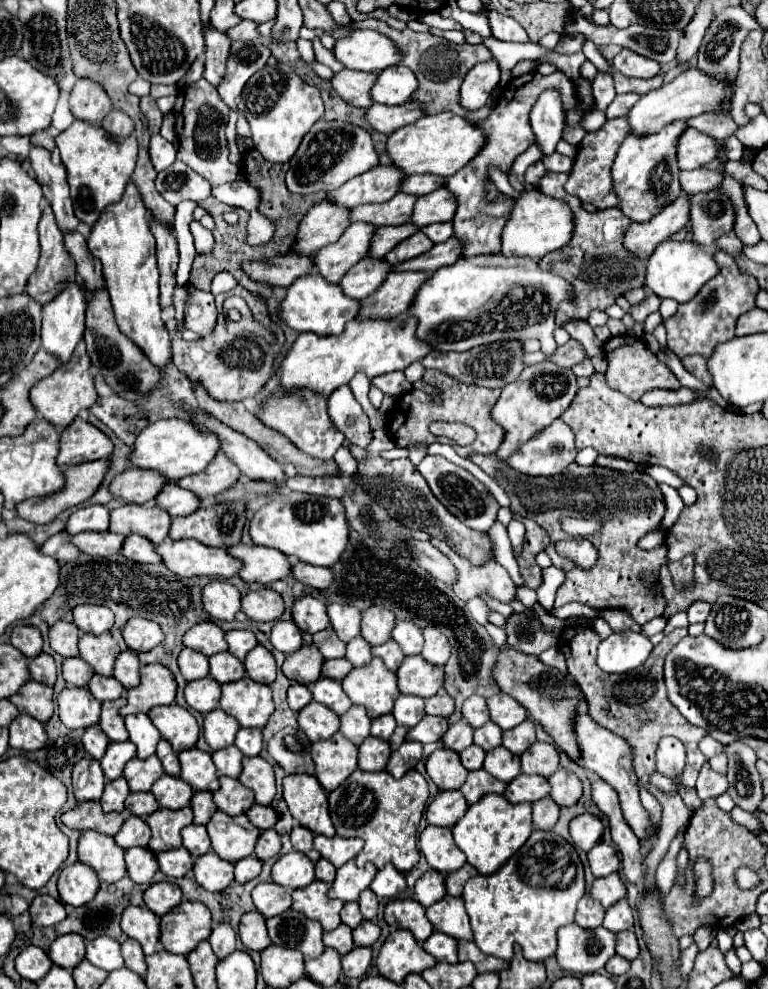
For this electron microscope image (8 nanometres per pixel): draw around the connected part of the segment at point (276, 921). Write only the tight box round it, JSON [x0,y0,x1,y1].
[266,910,324,958]

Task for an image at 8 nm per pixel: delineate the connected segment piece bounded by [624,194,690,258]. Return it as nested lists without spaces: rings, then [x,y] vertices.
[[[682,194],[678,200],[674,200],[674,204],[668,204],[662,212],[658,212],[654,220],[630,224],[630,228],[626,230],[624,246],[630,252],[648,258],[650,252],[654,252],[654,248],[662,240],[668,240],[672,234],[684,230],[688,222],[690,222],[690,196]]]

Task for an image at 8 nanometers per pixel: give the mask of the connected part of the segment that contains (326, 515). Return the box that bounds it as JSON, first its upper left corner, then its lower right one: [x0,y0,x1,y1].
[250,492,350,566]

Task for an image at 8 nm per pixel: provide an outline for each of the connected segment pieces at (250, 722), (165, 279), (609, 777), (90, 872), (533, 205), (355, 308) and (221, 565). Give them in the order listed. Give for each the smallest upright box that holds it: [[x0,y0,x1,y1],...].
[[220,678,274,728],[150,220,178,308],[576,714,650,838],[58,862,98,906],[502,190,574,258],[282,272,360,336],[156,540,242,578]]

